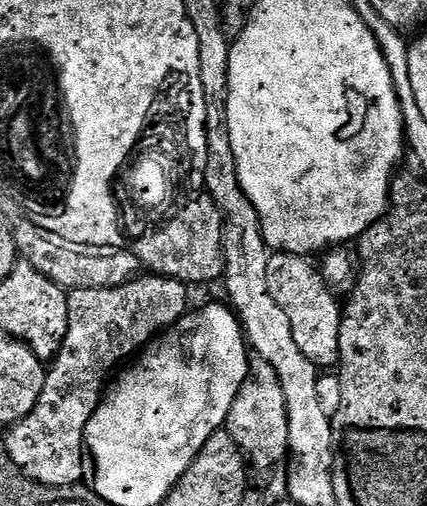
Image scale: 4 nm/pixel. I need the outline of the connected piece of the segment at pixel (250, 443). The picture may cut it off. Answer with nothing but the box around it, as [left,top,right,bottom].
[224,355,290,469]

